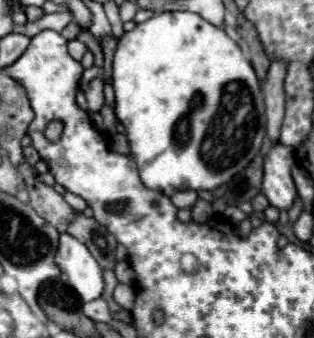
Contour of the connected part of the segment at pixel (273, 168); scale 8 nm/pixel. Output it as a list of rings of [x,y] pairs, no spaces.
[[[275,144],[265,158],[265,176],[263,176],[263,194],[267,196],[273,208],[289,210],[295,204],[297,188],[291,178],[291,166],[295,162],[293,150],[283,144]]]

